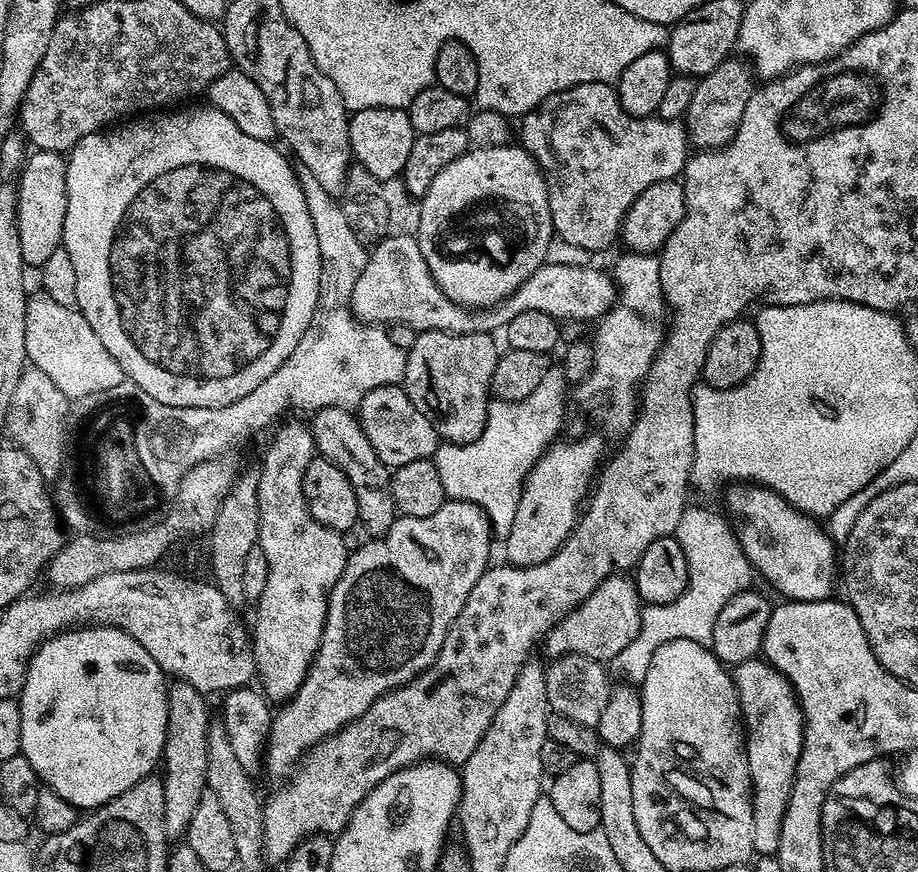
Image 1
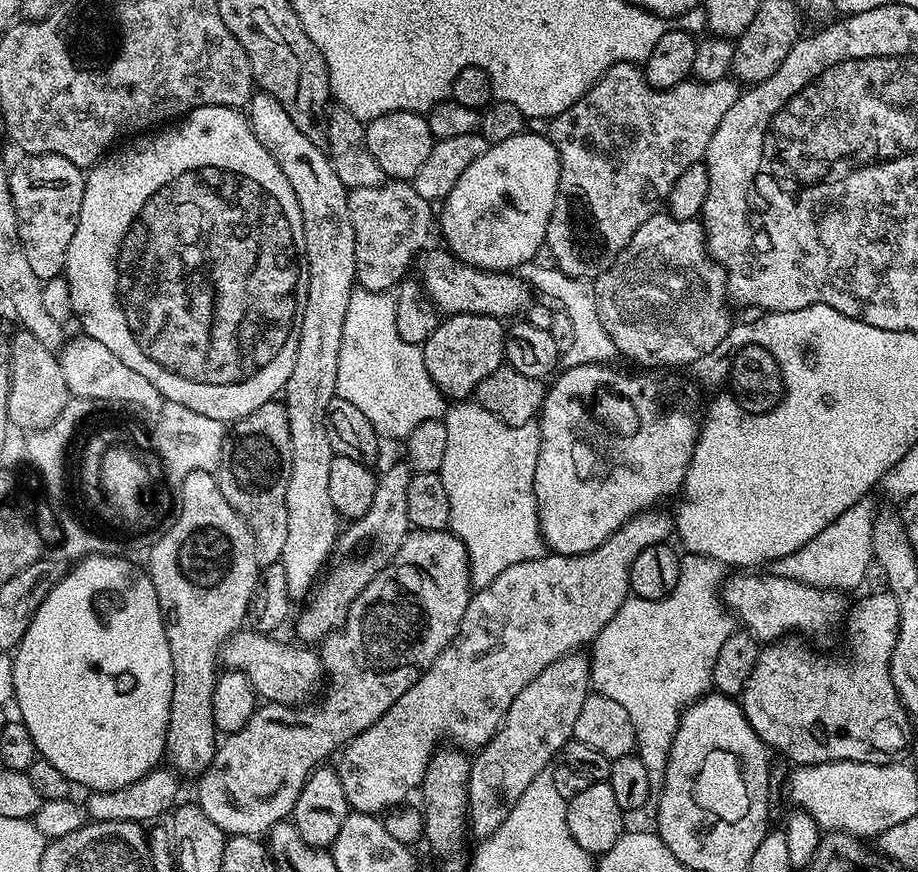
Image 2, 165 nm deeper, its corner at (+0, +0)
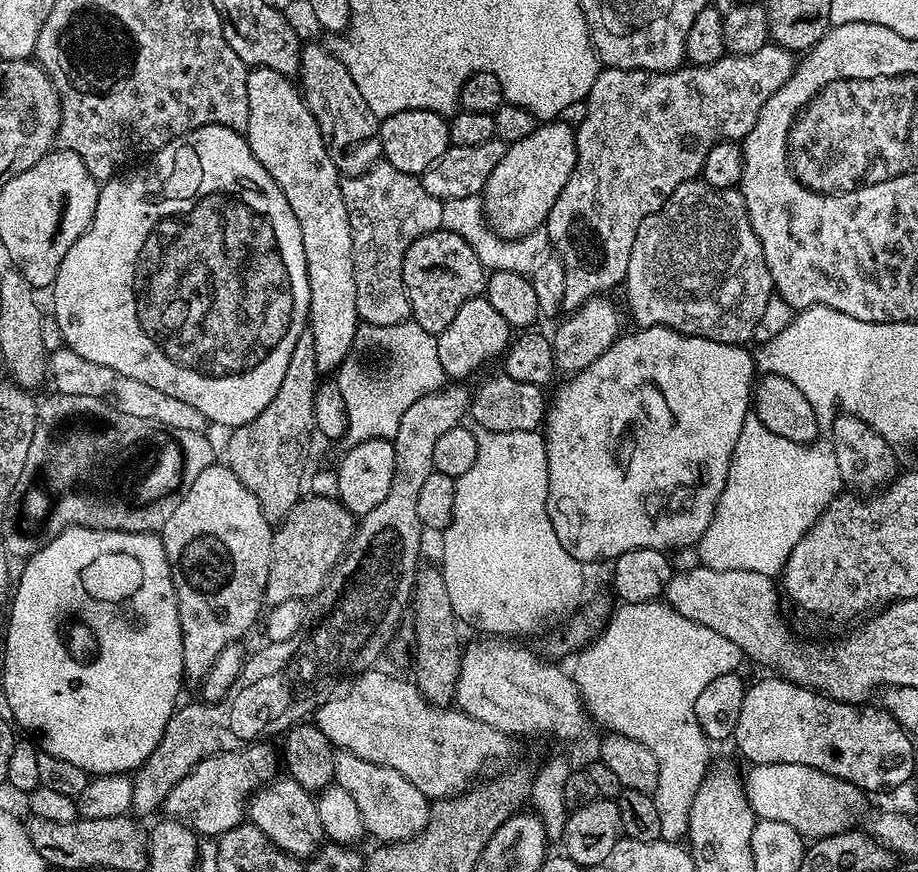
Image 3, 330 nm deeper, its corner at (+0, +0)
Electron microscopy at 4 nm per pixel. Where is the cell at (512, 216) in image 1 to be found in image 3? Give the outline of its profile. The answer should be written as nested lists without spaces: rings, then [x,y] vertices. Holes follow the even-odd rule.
[[[561,122],[541,123],[529,136],[518,142],[507,145],[502,162],[494,166],[494,174],[486,182],[482,193],[484,214],[489,227],[505,239],[518,239],[528,235],[536,228],[545,227],[554,202],[558,202],[558,194],[562,194],[562,186],[570,178],[576,161],[576,133],[573,125]]]

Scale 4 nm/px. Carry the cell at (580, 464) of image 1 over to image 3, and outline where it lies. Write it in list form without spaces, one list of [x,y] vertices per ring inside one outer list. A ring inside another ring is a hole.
[[[654,326],[653,328],[640,328],[629,334],[620,335],[611,346],[598,358],[594,358],[594,362],[590,362],[590,366],[586,366],[580,372],[575,373],[560,389],[556,392],[556,397],[551,397],[550,403],[546,408],[546,415],[542,425],[542,435],[544,437],[544,445],[546,446],[546,458],[548,459],[548,513],[550,514],[550,522],[554,526],[554,534],[558,534],[558,542],[562,542],[562,546],[566,546],[568,553],[575,560],[581,562],[589,562],[588,560],[608,560],[615,562],[619,556],[626,554],[630,550],[638,550],[639,548],[653,548],[659,552],[668,552],[677,544],[680,548],[688,548],[699,545],[702,534],[706,534],[706,526],[710,526],[710,522],[714,518],[714,510],[718,498],[722,494],[722,490],[726,486],[726,478],[730,470],[730,462],[734,454],[734,446],[738,442],[738,434],[742,434],[744,425],[750,420],[750,405],[752,402],[752,394],[754,391],[754,377],[757,375],[758,369],[751,351],[747,347],[738,344],[727,344],[726,342],[714,342],[705,336],[683,336],[681,332],[676,332],[673,328],[663,328],[662,326]]]

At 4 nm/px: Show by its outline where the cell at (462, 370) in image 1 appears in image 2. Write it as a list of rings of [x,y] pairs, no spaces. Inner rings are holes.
[[[449,315],[437,323],[436,329],[422,346],[424,361],[430,378],[449,401],[467,401],[475,393],[482,378],[501,368],[505,363],[505,335],[505,325],[494,316]]]

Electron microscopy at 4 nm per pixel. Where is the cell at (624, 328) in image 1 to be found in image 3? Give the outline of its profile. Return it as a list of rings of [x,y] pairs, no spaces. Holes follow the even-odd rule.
[[[697,178],[682,182],[670,198],[666,198],[658,211],[642,221],[636,231],[634,238],[634,250],[630,250],[630,266],[624,275],[622,291],[628,295],[628,308],[632,311],[632,316],[637,320],[640,328],[653,328],[662,326],[663,328],[673,328],[676,332],[681,332],[683,336],[705,336],[714,342],[726,342],[727,344],[747,345],[756,334],[758,321],[762,318],[766,310],[766,302],[774,295],[770,270],[766,266],[766,258],[762,254],[762,242],[758,242],[758,234],[754,234],[754,226],[750,226],[750,218],[746,210],[744,195],[736,188],[715,188],[704,183],[703,179]]]

